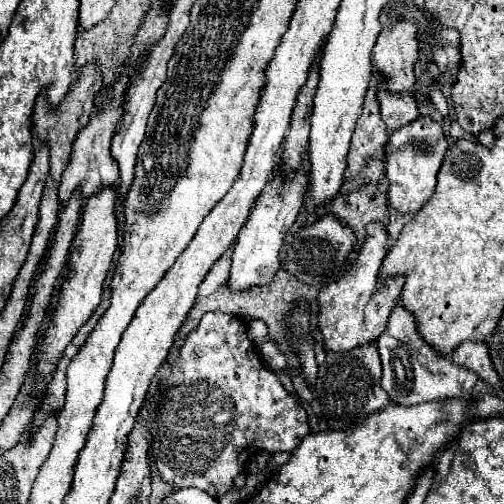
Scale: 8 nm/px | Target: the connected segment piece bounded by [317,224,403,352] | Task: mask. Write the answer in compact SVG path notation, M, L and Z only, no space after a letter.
M367 226L367 240L359 252L355 268L351 268L343 278L323 288L317 296L319 312L317 312L317 328L323 336L323 350L325 352L349 352L361 348L365 344L377 342L377 338L385 332L391 310L399 300L403 278L387 280L385 288L379 292L375 288L379 278L379 268L385 258L385 248L389 242L389 234L383 226Z

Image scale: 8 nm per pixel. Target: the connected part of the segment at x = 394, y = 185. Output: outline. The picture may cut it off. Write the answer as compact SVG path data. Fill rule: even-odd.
M421 116L391 134L385 150L385 176L391 184L387 192L387 204L391 210L415 216L431 200L437 186L437 172L441 168L447 148L449 142L445 138L443 126L427 116Z

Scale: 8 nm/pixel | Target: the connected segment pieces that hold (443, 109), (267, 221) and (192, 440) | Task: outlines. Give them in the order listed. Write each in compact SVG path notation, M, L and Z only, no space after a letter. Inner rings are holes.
M433 90L431 92L431 102L433 102L433 106L443 114L443 116L447 116L449 114L449 104L447 104L447 98L445 98L445 94L441 92L441 90Z
M275 170L275 176L263 188L253 212L249 214L249 220L239 232L239 238L233 250L233 260L231 260L231 276L227 280L227 286L231 292L243 292L245 288L267 286L271 278L275 278L277 270L281 268L279 252L287 232L291 230L297 214L303 208L303 178L307 178L307 174L299 170L299 178L295 178L295 182L287 182L287 186L283 186L283 180L279 178L279 174L281 170Z
M207 312L199 326L189 332L179 360L171 366L171 376L161 392L151 426L151 452L163 482L175 490L193 486L219 500L233 488L235 476L247 470L257 452L295 450L305 434L309 434L305 410L283 388L277 374L263 366L255 344L247 336L245 322L239 316Z

